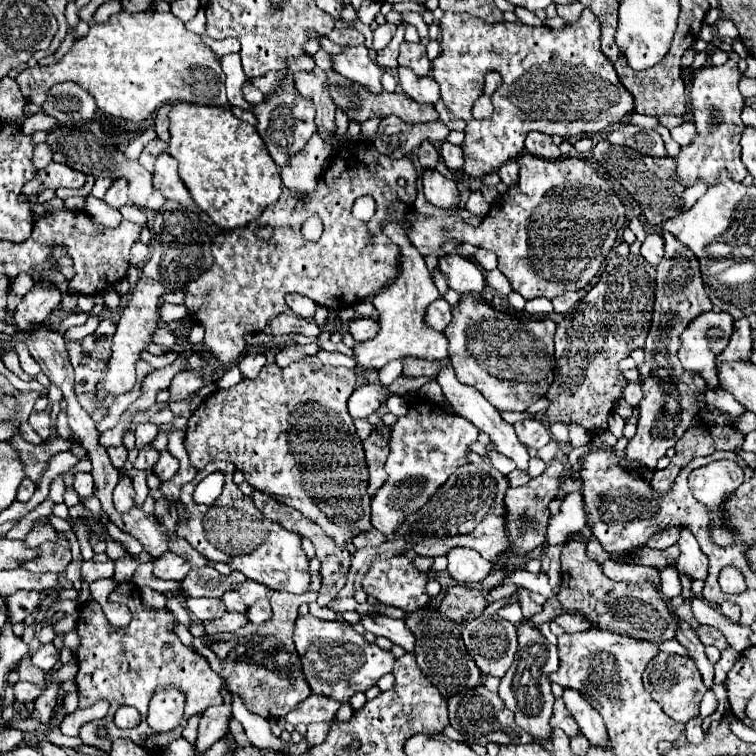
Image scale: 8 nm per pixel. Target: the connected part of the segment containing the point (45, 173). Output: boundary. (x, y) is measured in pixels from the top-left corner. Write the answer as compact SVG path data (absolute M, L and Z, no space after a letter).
M49 163L45 169L37 171L31 181L27 181L27 185L23 187L23 197L29 201L31 195L41 193L43 189L53 189L53 191L57 191L59 187L81 189L85 181L87 179L83 173L73 171L71 167L61 165L61 163Z

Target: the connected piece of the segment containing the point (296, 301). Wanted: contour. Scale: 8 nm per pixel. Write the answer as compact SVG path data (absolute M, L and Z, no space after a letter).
M289 293L285 297L285 303L289 305L289 309L299 315L299 317L305 317L305 319L311 319L315 315L315 301L307 299L307 297L301 297L299 293Z

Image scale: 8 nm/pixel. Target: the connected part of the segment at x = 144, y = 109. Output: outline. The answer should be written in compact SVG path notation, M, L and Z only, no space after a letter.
M115 13L107 23L93 25L83 39L75 41L61 63L49 67L35 65L17 75L23 97L39 107L47 99L49 87L61 81L79 83L95 97L97 107L105 115L133 123L149 119L161 105L175 101L229 105L219 57L199 35L187 31L173 13Z

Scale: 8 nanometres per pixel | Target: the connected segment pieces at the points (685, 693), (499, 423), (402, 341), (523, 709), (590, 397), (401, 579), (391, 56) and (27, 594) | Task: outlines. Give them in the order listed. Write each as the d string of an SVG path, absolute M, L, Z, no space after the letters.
M659 653L655 659L649 661L645 669L645 679L643 679L645 689L651 693L655 701L663 707L663 711L675 719L675 721L689 721L699 715L699 701L705 695L705 685L701 681L701 673L697 671L693 659L681 657L681 655L669 655L669 653Z
M443 365L443 369L439 369L439 373L437 373L437 383L441 385L445 399L451 403L451 407L453 407L461 417L469 419L479 431L487 433L487 435L491 437L491 441L495 443L495 449L497 449L499 453L507 455L509 459L513 459L513 461L517 463L517 469L527 469L529 453L527 453L527 449L523 447L523 443L517 439L517 435L515 435L515 431L513 431L513 425L509 425L507 421L503 421L501 415L499 415L499 411L497 411L477 389L459 383L459 381L455 379L455 371L453 371L451 365Z
M411 213L403 217L403 221L385 221L383 223L383 233L399 245L401 249L401 259L399 259L399 277L383 289L383 293L377 293L373 297L380 324L379 333L373 341L355 345L355 363L361 369L381 369L393 359L403 359L403 357L429 357L433 361L441 361L447 357L447 339L443 333L431 329L425 323L427 307L439 297L439 291L431 279L431 273L425 265L423 255L409 243L407 239L407 229L411 229Z
M523 619L521 623L517 623L517 639L519 639L519 649L515 653L515 663L501 679L499 697L505 701L507 709L515 711L515 723L521 729L525 729L535 739L549 739L551 737L549 719L555 703L551 695L549 675L559 667L557 647L551 645L529 619Z
M629 255L629 259L611 257L599 283L585 295L575 311L557 323L555 381L545 395L551 401L547 409L549 423L575 421L587 431L607 427L615 401L621 399L621 389L627 383L619 371L619 361L633 349L645 345L653 301L655 267L635 255Z
M395 555L391 559L381 559L381 561L373 561L373 565L369 565L367 575L363 577L363 591L367 595L373 595L381 601L381 605L389 605L389 607L397 607L403 609L407 613L413 613L417 609L423 609L429 603L429 593L425 589L429 577L427 573L419 571L411 559L407 559L405 555Z
M399 25L395 37L391 39L391 45L387 45L383 51L377 53L377 63L383 67L383 69L395 69L399 67L397 65L397 53L399 53L399 45L403 41L403 33L405 33L405 27Z
M17 591L7 599L9 619L11 623L21 623L27 615L31 615L41 605L41 595L37 591Z

